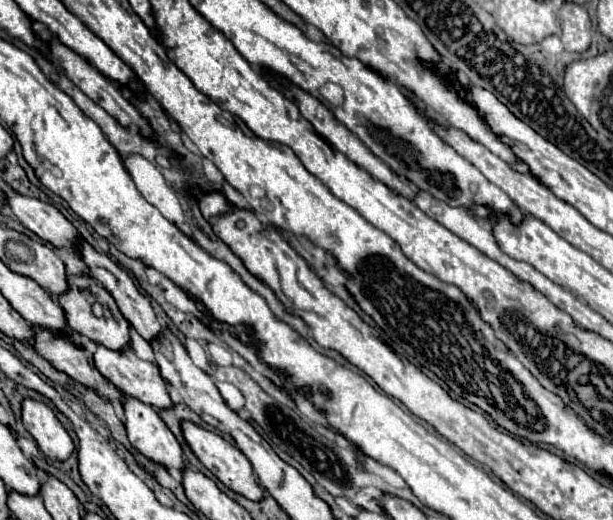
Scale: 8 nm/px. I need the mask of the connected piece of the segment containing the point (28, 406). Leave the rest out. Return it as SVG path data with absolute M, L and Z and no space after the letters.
M24 400L22 402L22 424L36 440L44 456L54 460L68 460L74 452L74 442L60 420L54 416L52 408L44 402Z

